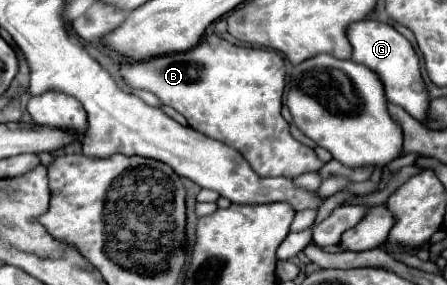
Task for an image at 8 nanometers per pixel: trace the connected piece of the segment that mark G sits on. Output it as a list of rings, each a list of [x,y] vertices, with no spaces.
[[[363,19],[357,23],[351,23],[347,27],[347,39],[353,47],[353,61],[359,65],[369,67],[371,71],[375,71],[381,81],[383,81],[383,89],[385,95],[391,103],[397,103],[399,107],[403,107],[409,115],[413,115],[419,121],[425,121],[427,117],[427,107],[429,107],[429,97],[425,91],[425,83],[421,79],[421,71],[419,71],[419,59],[411,47],[411,43],[391,25],[381,23],[381,21],[373,21],[373,19]]]

